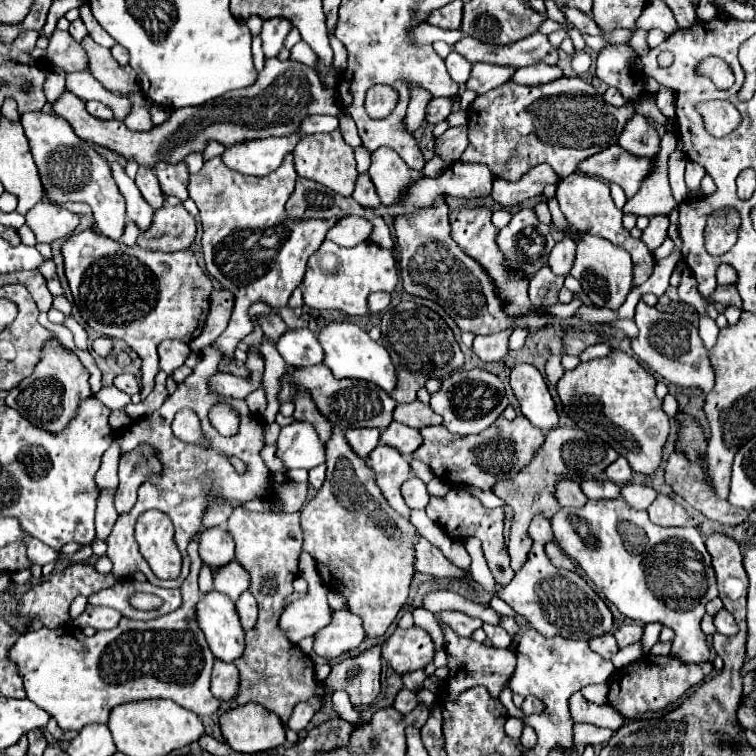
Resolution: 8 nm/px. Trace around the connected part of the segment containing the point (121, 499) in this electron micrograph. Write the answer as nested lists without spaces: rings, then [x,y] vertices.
[[[140,444],[120,456],[120,484],[114,498],[118,514],[126,514],[136,504],[136,490],[140,488],[140,482],[154,478],[156,474],[160,474],[160,470],[164,470],[164,464],[160,462],[158,454],[152,452],[150,446]]]

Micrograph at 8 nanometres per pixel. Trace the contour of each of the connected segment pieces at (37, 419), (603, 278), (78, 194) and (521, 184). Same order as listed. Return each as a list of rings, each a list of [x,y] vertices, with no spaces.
[[[48,338],[44,342],[42,356],[34,368],[34,374],[24,378],[14,390],[8,392],[6,404],[18,410],[34,426],[46,428],[50,432],[60,432],[74,416],[78,402],[92,394],[88,376],[88,370],[82,366],[80,358],[70,348],[66,348],[58,338]]]
[[[582,234],[582,240],[576,242],[578,250],[576,250],[576,260],[572,266],[572,276],[582,284],[584,292],[590,296],[590,300],[594,302],[594,306],[598,308],[610,308],[610,310],[618,310],[630,288],[632,288],[632,260],[630,254],[626,250],[620,250],[616,246],[612,246],[608,240],[604,238],[596,238],[590,234]]]
[[[26,112],[20,118],[24,132],[30,140],[44,190],[48,190],[48,200],[56,202],[86,202],[92,208],[96,228],[112,240],[120,240],[126,226],[126,206],[124,198],[112,178],[108,162],[104,162],[94,150],[92,144],[76,138],[74,130],[56,114],[46,112]]]
[[[540,164],[540,166],[534,166],[532,170],[528,170],[516,182],[494,176],[492,198],[496,202],[500,202],[502,206],[514,206],[514,204],[520,204],[520,202],[524,202],[528,198],[540,196],[544,186],[554,184],[554,182],[558,182],[558,178],[552,172],[552,168],[548,164]]]

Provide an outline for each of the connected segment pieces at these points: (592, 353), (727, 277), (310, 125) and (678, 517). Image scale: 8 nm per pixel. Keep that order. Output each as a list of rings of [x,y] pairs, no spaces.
[[[594,344],[594,346],[588,346],[582,354],[580,354],[580,362],[586,362],[586,360],[592,360],[592,358],[602,358],[607,356],[611,352],[612,348],[607,344]]]
[[[722,264],[722,266],[716,270],[716,280],[718,280],[718,284],[732,284],[732,282],[736,280],[734,268],[730,268],[728,264]]]
[[[314,116],[314,118],[306,118],[304,126],[300,128],[302,134],[314,134],[314,132],[332,132],[338,128],[338,118],[336,116]]]
[[[658,496],[650,504],[648,514],[650,514],[650,520],[658,526],[686,526],[688,524],[686,510],[670,496]]]

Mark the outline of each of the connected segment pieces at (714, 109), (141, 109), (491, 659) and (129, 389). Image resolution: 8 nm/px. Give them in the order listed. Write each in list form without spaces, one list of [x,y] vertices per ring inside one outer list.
[[[724,100],[698,102],[696,110],[704,118],[704,128],[712,136],[726,136],[726,134],[734,132],[742,122],[742,116],[736,110],[736,106],[730,102],[724,102]]]
[[[134,92],[134,94],[128,94],[130,98],[130,114],[124,118],[124,124],[130,128],[130,130],[150,130],[154,124],[152,124],[152,118],[150,118],[150,108],[152,108],[152,100],[148,100],[142,92]]]
[[[442,626],[442,630],[446,638],[446,654],[448,654],[448,666],[450,666],[450,676],[446,680],[446,686],[452,686],[452,698],[476,684],[484,684],[492,694],[492,698],[498,698],[502,686],[510,680],[516,668],[516,656],[510,650],[500,650],[494,646],[486,648],[484,644],[478,644],[470,638],[460,638],[448,626]]]
[[[122,372],[122,374],[118,374],[116,378],[114,378],[114,386],[118,388],[118,390],[122,390],[122,392],[126,392],[126,394],[136,394],[140,388],[138,388],[138,382],[136,382],[136,378],[132,376],[132,374],[126,374],[126,372]]]

